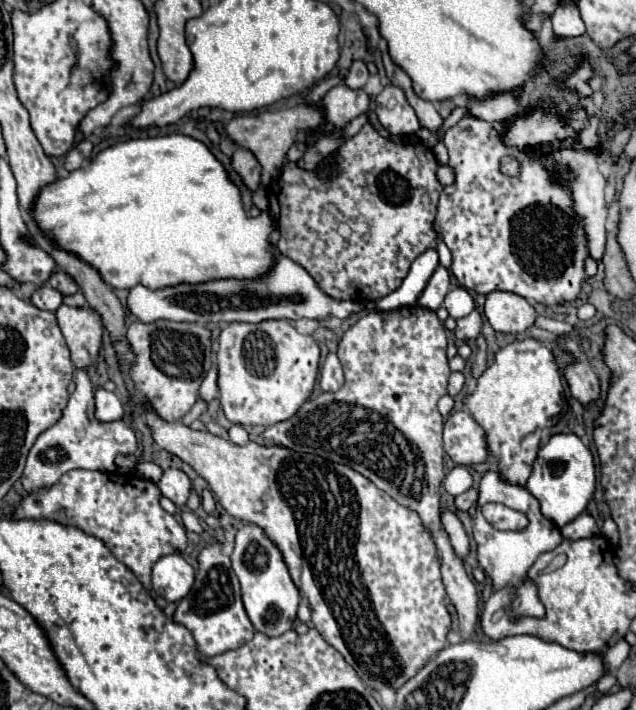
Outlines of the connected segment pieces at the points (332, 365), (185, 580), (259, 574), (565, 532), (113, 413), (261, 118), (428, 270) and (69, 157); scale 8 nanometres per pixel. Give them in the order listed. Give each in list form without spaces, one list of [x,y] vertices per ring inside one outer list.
[[[330,352],[320,370],[320,388],[322,392],[336,392],[342,384],[344,384],[344,376],[342,376],[340,360],[336,354]]]
[[[162,556],[152,568],[152,588],[168,602],[182,600],[194,584],[194,568],[180,556]]]
[[[246,524],[236,534],[236,544],[230,560],[234,574],[240,580],[242,602],[252,626],[266,636],[280,636],[288,632],[296,618],[300,592],[292,584],[280,550],[272,544],[272,540],[268,540],[268,536],[264,536],[264,532],[260,532],[260,528],[256,528],[254,524]]]
[[[584,512],[578,518],[574,518],[572,522],[568,522],[566,526],[562,526],[560,532],[568,540],[580,540],[580,538],[588,538],[592,534],[598,534],[598,526],[596,526],[594,518]]]
[[[96,388],[96,416],[104,422],[120,420],[124,412],[122,402],[116,398],[116,394],[106,392],[104,388]]]
[[[298,104],[292,108],[282,108],[282,110],[272,110],[272,112],[260,112],[258,116],[236,116],[228,122],[226,126],[226,134],[244,148],[252,148],[254,156],[260,160],[262,164],[262,184],[268,186],[274,178],[278,178],[280,168],[286,160],[286,152],[288,148],[296,142],[296,138],[306,132],[312,130],[316,126],[320,126],[324,120],[324,108],[322,104]]]
[[[428,250],[428,252],[420,254],[412,262],[412,268],[410,268],[408,276],[402,280],[402,284],[394,292],[384,296],[376,304],[376,310],[390,312],[390,310],[398,310],[398,308],[404,308],[404,306],[414,306],[436,268],[438,268],[436,250]]]
[[[74,146],[74,148],[66,154],[66,164],[64,164],[64,166],[66,166],[66,170],[70,170],[70,172],[72,172],[72,170],[80,168],[84,162],[86,162],[86,160],[82,158],[82,154],[80,154],[80,152],[76,150],[76,146]]]

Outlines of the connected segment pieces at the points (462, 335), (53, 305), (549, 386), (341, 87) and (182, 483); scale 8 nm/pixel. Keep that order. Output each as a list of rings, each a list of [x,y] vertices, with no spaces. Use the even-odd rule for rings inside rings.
[[[478,310],[470,312],[468,316],[464,318],[458,318],[456,320],[456,330],[454,330],[454,336],[462,342],[468,342],[470,338],[476,338],[482,330],[482,318],[478,314]]]
[[[44,282],[42,286],[38,286],[36,290],[34,290],[34,294],[32,294],[32,304],[36,306],[36,308],[40,308],[40,310],[50,310],[50,312],[54,312],[60,304],[62,304],[62,294],[60,294],[60,290],[56,290],[56,288],[52,288],[48,282]]]
[[[526,338],[520,342],[512,342],[496,352],[494,364],[490,364],[482,376],[476,382],[476,390],[464,398],[466,408],[470,410],[470,416],[484,428],[486,434],[486,450],[488,456],[498,460],[498,472],[500,476],[516,486],[526,486],[526,480],[532,472],[534,456],[538,452],[540,432],[544,426],[548,426],[550,418],[554,418],[562,410],[562,374],[558,366],[554,364],[552,352],[542,346],[534,338]]]
[[[338,84],[322,98],[322,104],[326,108],[326,120],[340,130],[370,108],[370,96],[362,88],[352,90],[346,84]]]
[[[168,468],[162,476],[162,480],[158,482],[158,488],[162,490],[162,494],[166,498],[170,498],[176,506],[184,506],[188,496],[190,496],[190,490],[192,490],[192,484],[190,484],[190,478],[178,470],[178,468]]]

